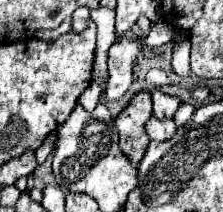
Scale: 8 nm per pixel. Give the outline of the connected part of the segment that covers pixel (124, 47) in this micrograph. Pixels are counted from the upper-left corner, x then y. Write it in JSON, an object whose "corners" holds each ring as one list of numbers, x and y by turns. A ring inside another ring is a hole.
{"corners":[[121,38,109,50,109,86,105,90,107,100,119,100,133,82,133,62,139,42,129,42,131,38]]}

